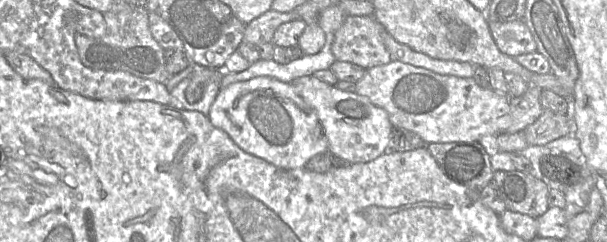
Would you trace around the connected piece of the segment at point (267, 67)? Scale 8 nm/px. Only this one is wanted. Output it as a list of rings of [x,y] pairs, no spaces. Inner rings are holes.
[[[330,33],[319,53],[305,55],[301,59],[291,61],[288,64],[279,64],[273,59],[260,59],[251,64],[250,67],[244,71],[237,73],[225,72],[221,80],[220,89],[232,83],[249,80],[259,76],[269,76],[285,83],[291,83],[299,77],[310,76],[316,71],[329,69],[336,61],[331,50],[333,40],[334,33]]]

